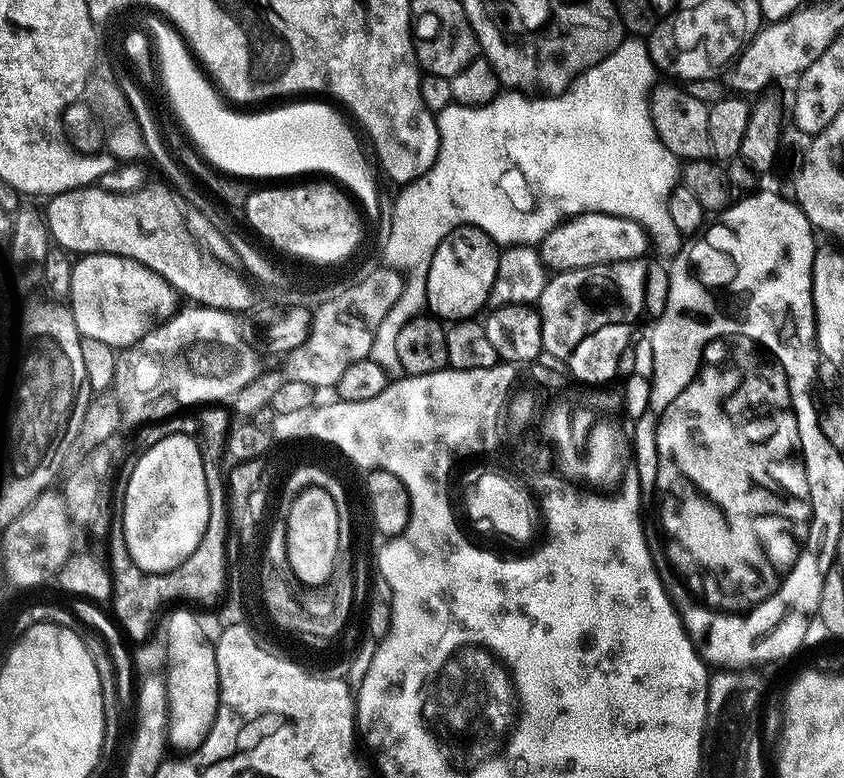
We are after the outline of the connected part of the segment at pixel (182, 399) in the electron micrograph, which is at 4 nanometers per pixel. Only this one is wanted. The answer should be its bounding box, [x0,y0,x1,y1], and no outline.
[110,307,258,426]

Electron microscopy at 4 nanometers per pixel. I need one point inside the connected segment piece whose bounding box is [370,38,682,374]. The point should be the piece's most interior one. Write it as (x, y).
(518, 167)

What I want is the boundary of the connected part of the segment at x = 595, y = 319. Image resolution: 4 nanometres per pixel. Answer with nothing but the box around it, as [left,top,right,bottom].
[538,259,668,361]

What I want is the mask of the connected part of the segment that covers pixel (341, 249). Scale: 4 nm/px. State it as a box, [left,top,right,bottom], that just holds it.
[242,182,361,264]

